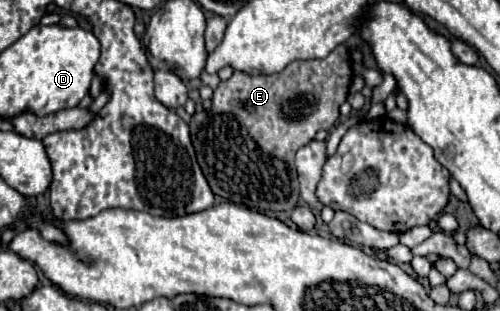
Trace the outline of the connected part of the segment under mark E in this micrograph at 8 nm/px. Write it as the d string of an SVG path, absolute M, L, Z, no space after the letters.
M337 46L323 60L293 62L273 76L249 76L245 72L235 72L231 80L221 82L217 88L217 92L221 90L221 100L217 100L209 112L195 112L189 122L191 142L211 190L233 204L259 212L291 212L299 200L295 152L309 144L317 130L329 130L335 124L339 118L339 106L347 98L351 78L351 56L345 46Z

